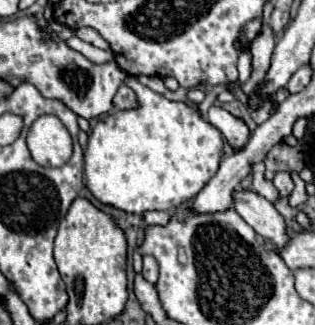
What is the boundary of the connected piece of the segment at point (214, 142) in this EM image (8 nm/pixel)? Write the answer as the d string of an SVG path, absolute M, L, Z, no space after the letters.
M129 77L125 81L137 95L139 107L137 113L147 113L147 121L99 121L89 135L89 145L85 151L85 179L91 193L107 205L119 207L127 213L145 213L151 209L157 211L173 211L183 201L195 197L207 181L217 173L225 137L223 133L213 127L209 121L201 117L197 105L187 105L183 101L171 101L165 95L151 91L149 87L141 85L137 79Z

